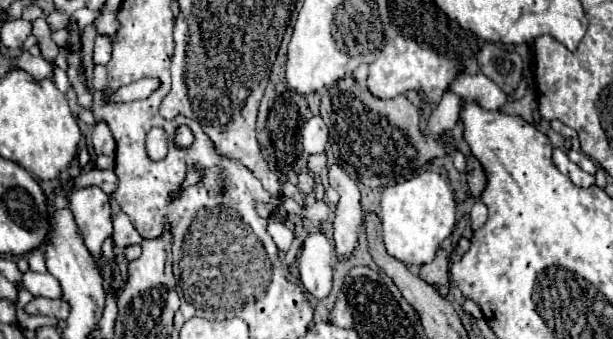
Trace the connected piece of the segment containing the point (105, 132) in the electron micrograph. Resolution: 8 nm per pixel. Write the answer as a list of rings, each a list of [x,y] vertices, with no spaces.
[[[98,122],[92,130],[92,146],[94,146],[94,152],[96,154],[108,154],[108,156],[114,156],[116,152],[116,142],[106,126],[106,122]]]

